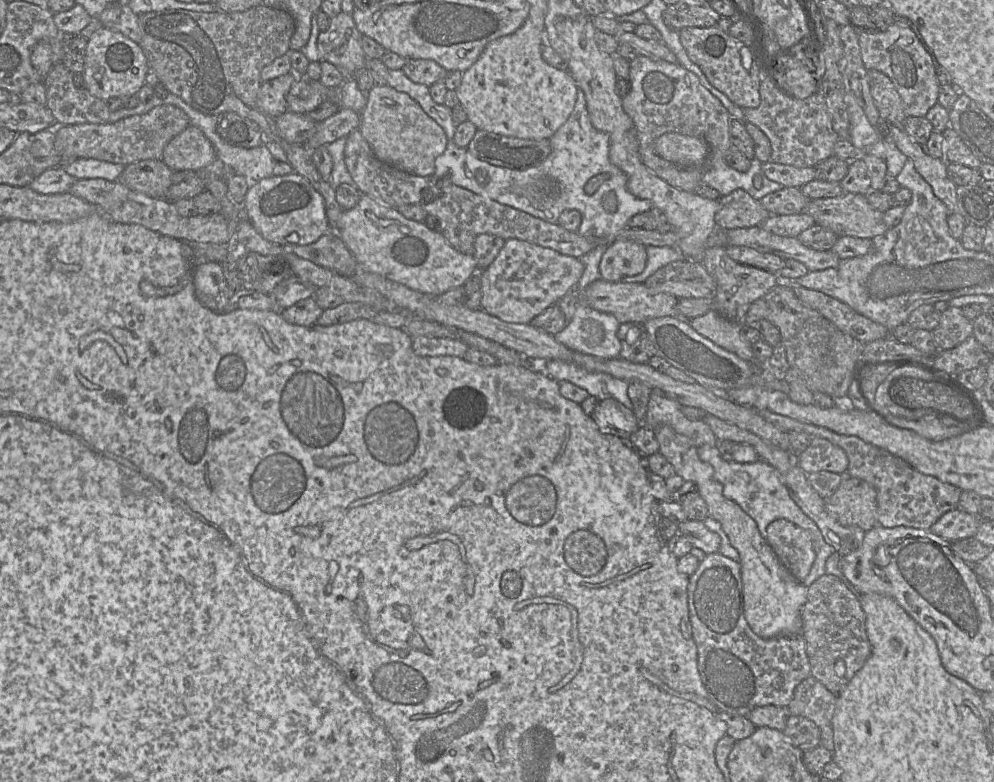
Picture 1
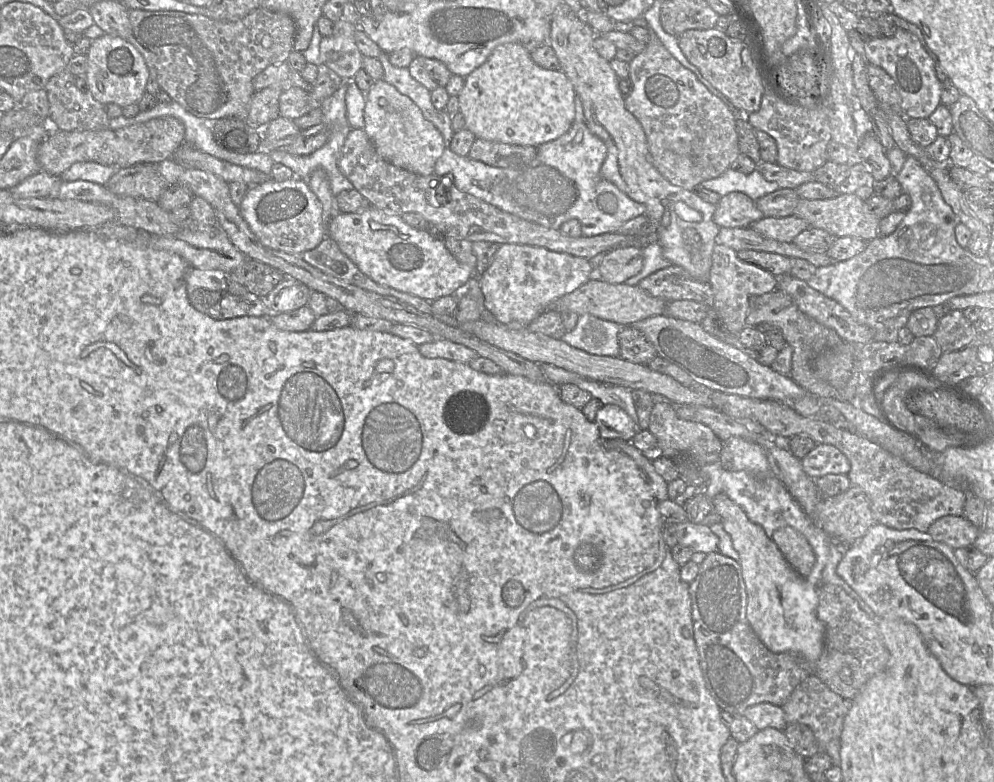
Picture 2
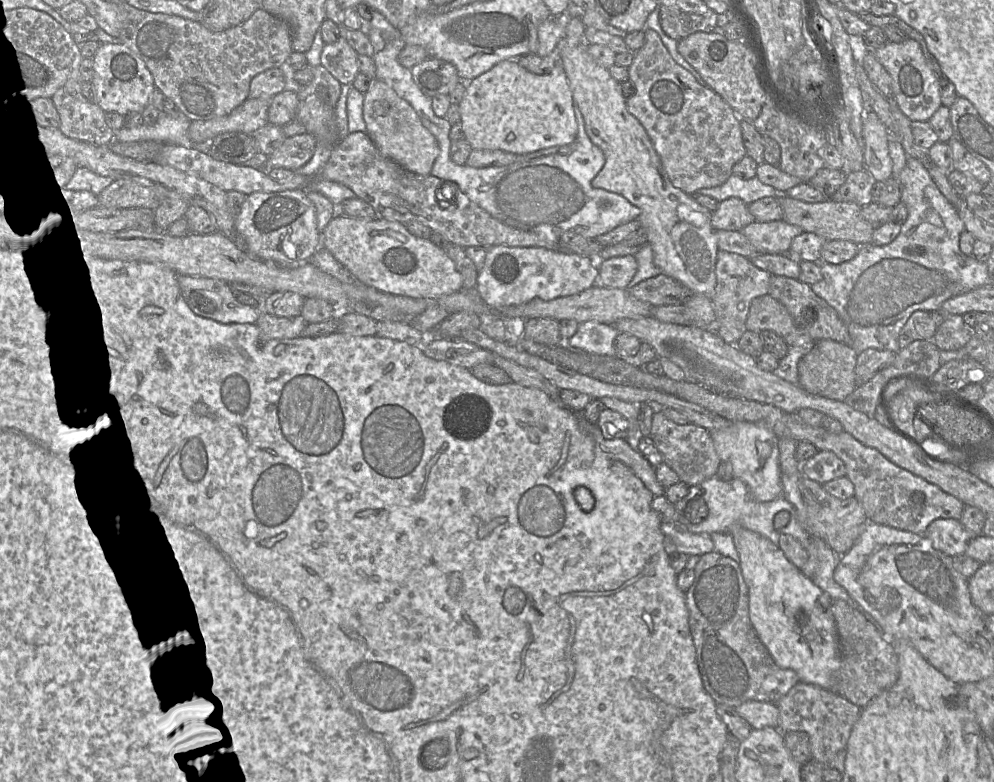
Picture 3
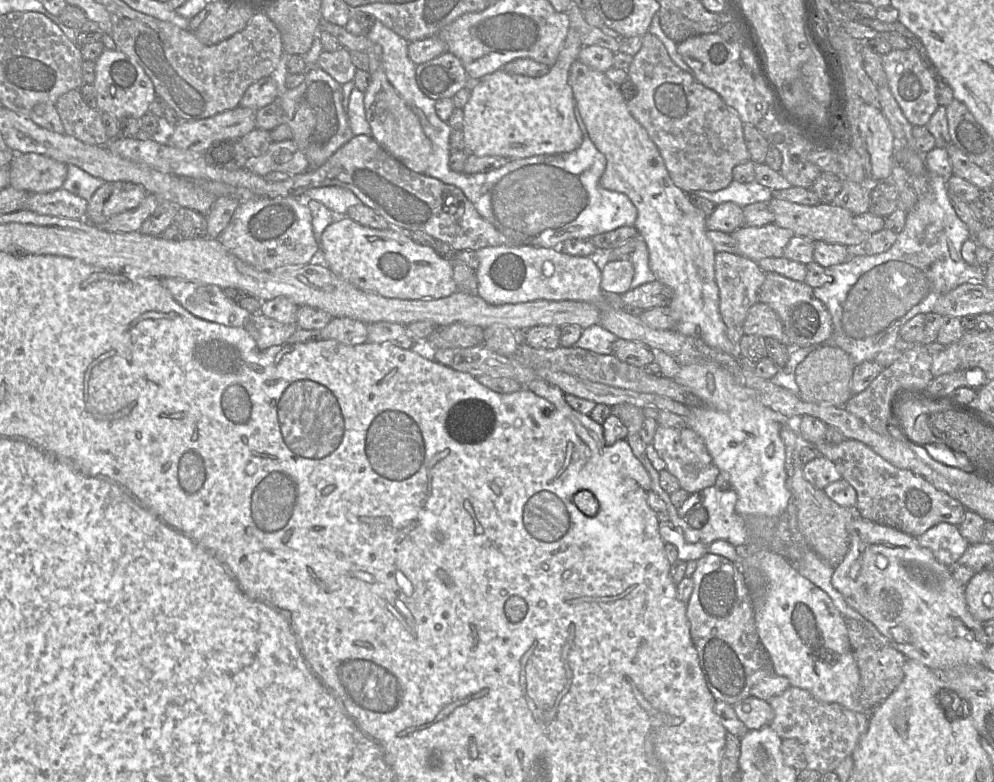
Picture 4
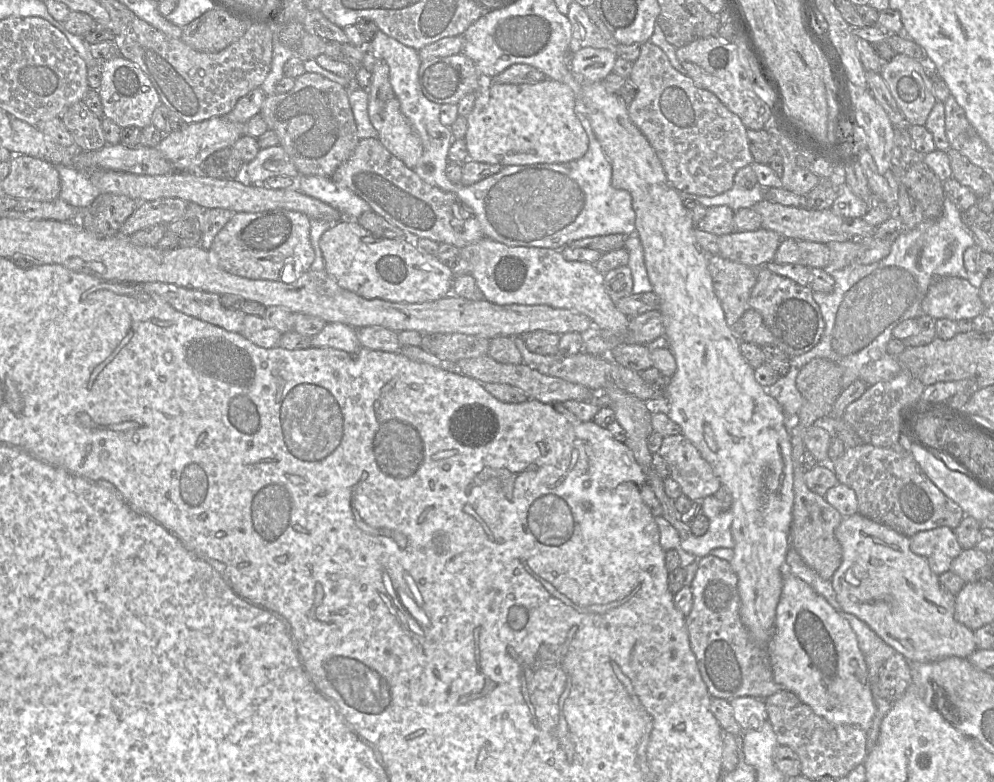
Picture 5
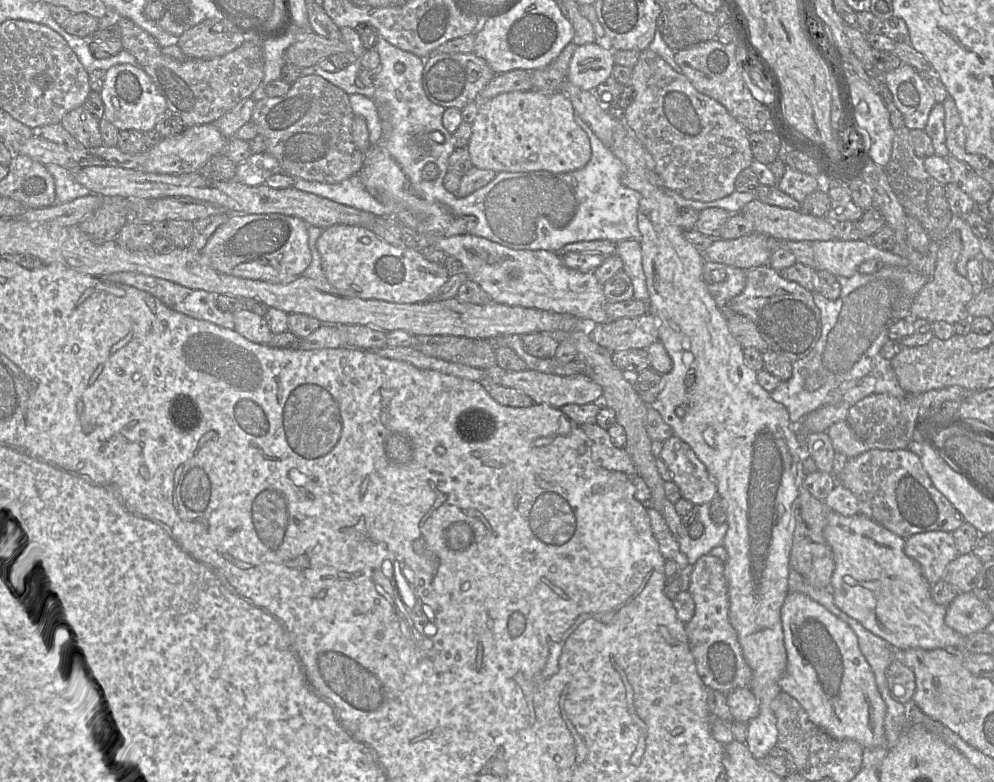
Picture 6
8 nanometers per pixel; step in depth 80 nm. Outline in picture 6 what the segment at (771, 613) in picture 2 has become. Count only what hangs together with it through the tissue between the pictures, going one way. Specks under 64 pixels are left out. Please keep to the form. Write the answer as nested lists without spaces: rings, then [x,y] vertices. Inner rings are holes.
[[[789,592],[781,608],[787,666],[779,681],[782,691],[794,697],[809,718],[831,737],[856,741],[863,748],[886,745],[887,707],[877,688],[874,673],[861,653],[853,630],[824,606],[800,592]]]

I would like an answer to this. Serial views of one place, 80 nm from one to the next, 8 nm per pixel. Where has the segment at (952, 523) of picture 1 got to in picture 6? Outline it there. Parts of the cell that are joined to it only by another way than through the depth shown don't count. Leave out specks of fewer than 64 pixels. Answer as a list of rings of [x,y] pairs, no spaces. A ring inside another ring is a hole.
[[[929,531],[905,539],[904,553],[917,561],[932,586],[942,579],[946,566],[959,554],[951,532]]]

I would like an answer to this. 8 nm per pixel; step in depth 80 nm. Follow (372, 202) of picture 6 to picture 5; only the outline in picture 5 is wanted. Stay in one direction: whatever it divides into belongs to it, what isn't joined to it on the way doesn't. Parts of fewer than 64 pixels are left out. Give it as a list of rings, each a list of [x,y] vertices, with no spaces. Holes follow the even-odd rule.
[[[299,175],[293,178],[293,184],[288,189],[299,191],[330,205],[341,213],[343,220],[357,220],[361,214],[371,211],[368,203],[357,196],[352,190],[345,185],[338,185],[328,177]]]

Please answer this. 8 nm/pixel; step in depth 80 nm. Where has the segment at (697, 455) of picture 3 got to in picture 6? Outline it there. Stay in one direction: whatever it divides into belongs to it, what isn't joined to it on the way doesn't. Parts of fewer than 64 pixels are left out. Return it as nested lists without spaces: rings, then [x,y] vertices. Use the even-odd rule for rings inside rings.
[[[673,435],[663,442],[660,457],[672,474],[682,498],[695,506],[710,504],[719,496],[715,481],[692,448]]]

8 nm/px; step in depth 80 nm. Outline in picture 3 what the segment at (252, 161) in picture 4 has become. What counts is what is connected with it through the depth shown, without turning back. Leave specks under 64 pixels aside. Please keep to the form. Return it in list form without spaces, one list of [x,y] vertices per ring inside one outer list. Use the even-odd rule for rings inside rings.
[[[309,133],[287,137],[283,144],[271,153],[264,164],[265,173],[275,168],[296,170],[304,166],[314,155],[318,140]]]

